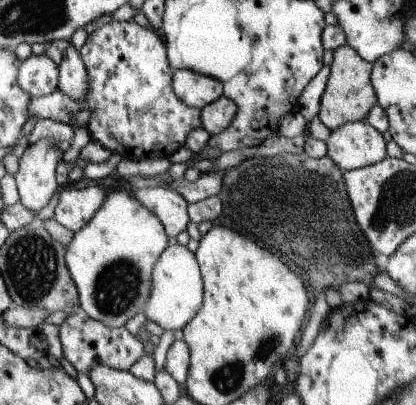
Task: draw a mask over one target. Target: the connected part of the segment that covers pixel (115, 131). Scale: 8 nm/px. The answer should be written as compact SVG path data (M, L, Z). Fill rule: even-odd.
M111 21L107 22L107 24L98 25L97 29L87 36L87 40L85 40L85 44L81 46L81 50L79 50L78 54L80 55L83 66L85 66L85 71L87 72L87 84L89 84L89 86L87 86L87 94L85 94L87 98L83 96L83 98L77 98L77 100L73 98L73 100L71 100L69 96L65 96L63 92L58 91L38 98L30 97L29 104L27 104L27 118L35 116L37 119L51 119L57 123L67 125L69 120L71 120L71 114L74 115L80 110L88 110L89 121L87 128L90 139L94 142L98 142L103 149L111 151L111 154L116 153L123 159L131 159L133 161L141 160L141 158L147 158L147 160L149 160L149 158L169 158L177 148L183 146L185 138L187 138L187 134L189 134L191 130L195 130L195 128L199 129L201 127L201 124L199 124L199 109L189 108L189 106L186 106L183 102L179 102L172 92L171 84L173 71L169 68L167 58L165 58L164 42L160 33L154 31L152 28L143 28L143 26L139 26L139 24L135 24L133 21Z

